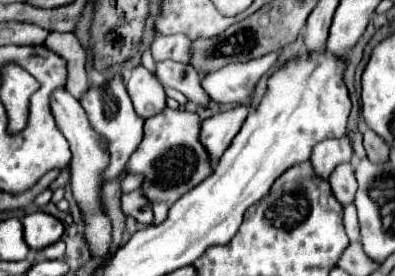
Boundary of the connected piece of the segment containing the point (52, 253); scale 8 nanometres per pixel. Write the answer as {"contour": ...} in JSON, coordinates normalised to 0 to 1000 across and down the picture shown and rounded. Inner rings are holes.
{"contour":[[[142,873],[91,909],[91,938],[157,938],[157,931],[162,931],[162,873]]]}

